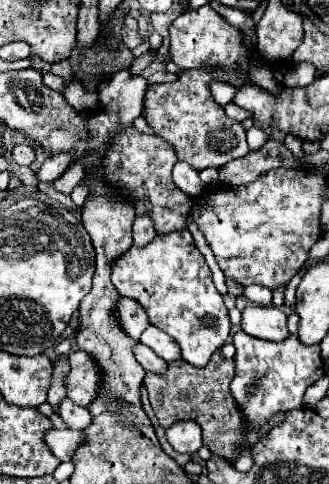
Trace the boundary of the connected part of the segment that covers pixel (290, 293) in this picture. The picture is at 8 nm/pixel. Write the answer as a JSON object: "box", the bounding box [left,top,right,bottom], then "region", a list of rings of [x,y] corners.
{"box":[284,268,307,307],"region":[[[302,268],[286,285],[284,305],[293,307],[296,299],[297,286],[302,276],[307,272],[306,268]]]}

